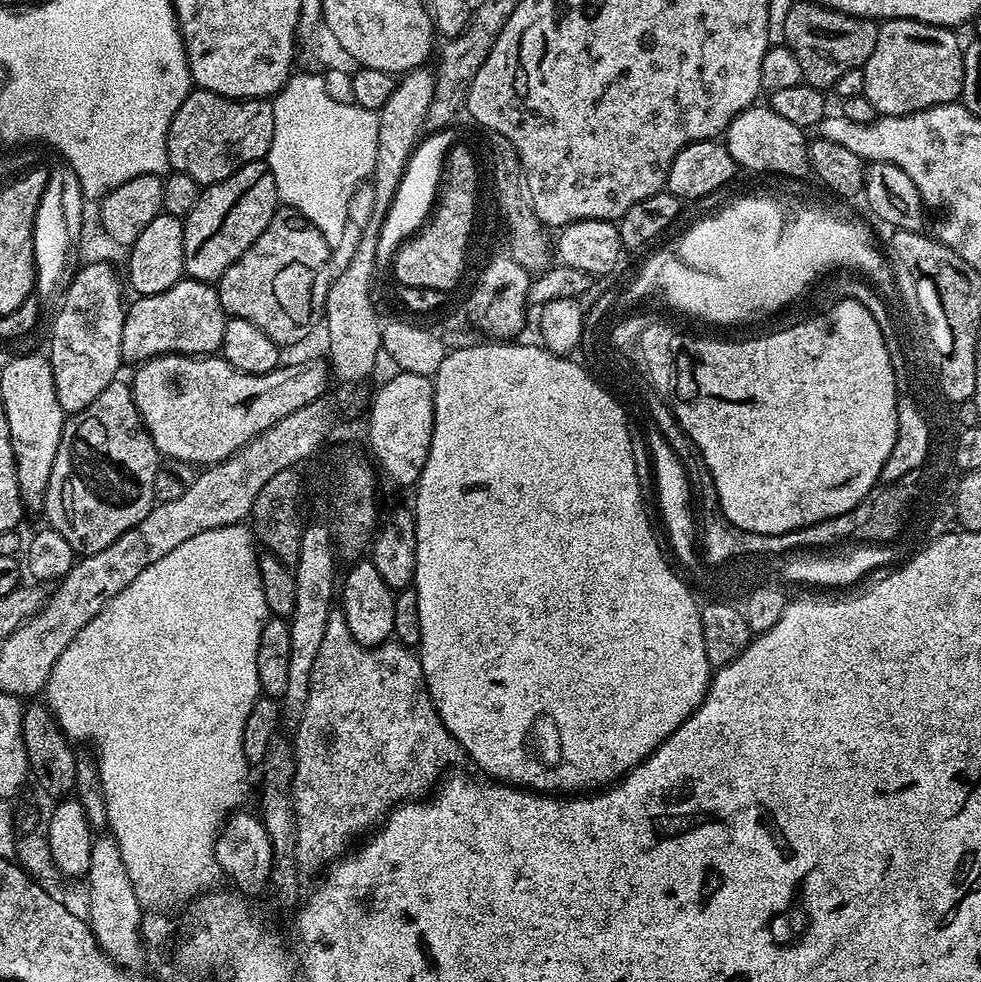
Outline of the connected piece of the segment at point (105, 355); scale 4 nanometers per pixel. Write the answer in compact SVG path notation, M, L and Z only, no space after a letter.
M111 263L85 264L67 285L64 301L52 324L52 345L46 349L48 363L54 374L54 390L66 414L86 410L110 382L117 379L122 365L122 326L126 299L120 293L115 267Z

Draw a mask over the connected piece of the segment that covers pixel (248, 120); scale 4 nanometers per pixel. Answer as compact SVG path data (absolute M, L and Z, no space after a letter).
M196 88L178 106L166 138L168 166L173 172L190 174L202 186L217 184L242 166L264 160L274 142L274 110L267 99L231 100Z

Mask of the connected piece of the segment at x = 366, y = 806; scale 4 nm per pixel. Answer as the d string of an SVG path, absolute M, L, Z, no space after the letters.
M333 610L329 614L329 621L326 622L322 646L319 647L318 656L314 661L313 673L310 674L309 698L306 701L306 710L300 724L294 728L294 734L296 734L296 750L294 749L291 798L293 814L296 818L295 855L297 865L305 873L316 872L319 868L321 870L327 869L329 865L341 859L353 847L352 836L361 835L360 837L363 837L365 834L371 833L393 808L399 808L402 804L416 802L427 797L441 783L445 773L452 770L447 770L447 768L452 768L455 764L462 762L465 763L466 760L464 748L452 737L450 730L446 730L446 726L430 698L419 655L413 649L405 648L399 642L385 642L376 648L364 648L356 641L354 634L350 634L350 626L346 626L346 618L343 611L340 610Z

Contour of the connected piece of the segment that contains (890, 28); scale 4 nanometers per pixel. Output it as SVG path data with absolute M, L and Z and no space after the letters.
M885 20L878 30L878 46L864 63L864 96L880 116L909 116L939 104L955 104L964 91L964 48L951 27L921 20Z

